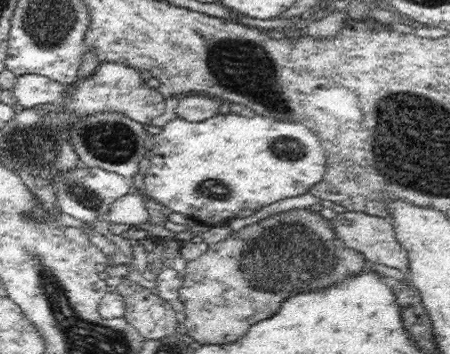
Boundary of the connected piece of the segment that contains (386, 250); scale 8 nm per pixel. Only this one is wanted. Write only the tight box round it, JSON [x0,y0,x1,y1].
[331,211,410,274]

